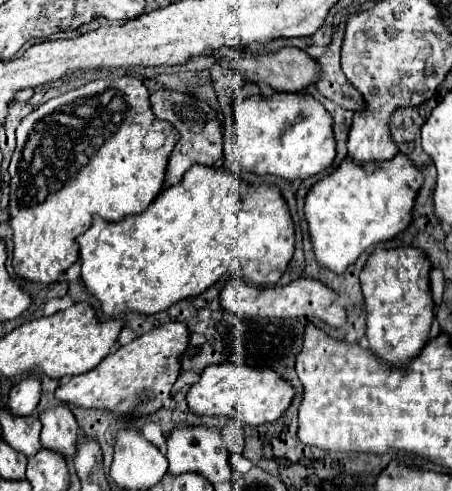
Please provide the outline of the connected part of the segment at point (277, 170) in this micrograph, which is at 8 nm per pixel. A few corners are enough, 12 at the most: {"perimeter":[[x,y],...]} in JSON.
{"perimeter":[[308,93],[234,103],[234,155],[286,181],[336,157],[330,113]]}

